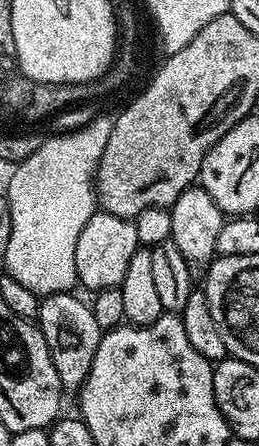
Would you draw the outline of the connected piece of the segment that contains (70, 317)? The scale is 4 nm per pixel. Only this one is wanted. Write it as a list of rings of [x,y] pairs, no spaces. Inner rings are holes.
[[[72,292],[52,293],[40,302],[36,324],[41,334],[47,339],[47,347],[51,351],[51,359],[55,363],[55,371],[59,371],[59,379],[66,390],[80,390],[82,383],[91,371],[91,361],[95,359],[95,351],[101,342],[103,330],[95,323],[95,315],[88,304],[73,297]]]

